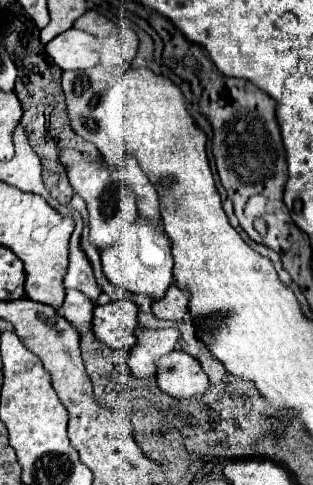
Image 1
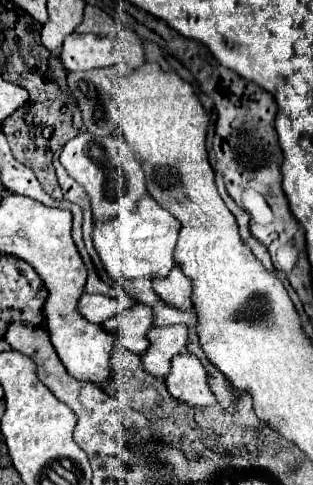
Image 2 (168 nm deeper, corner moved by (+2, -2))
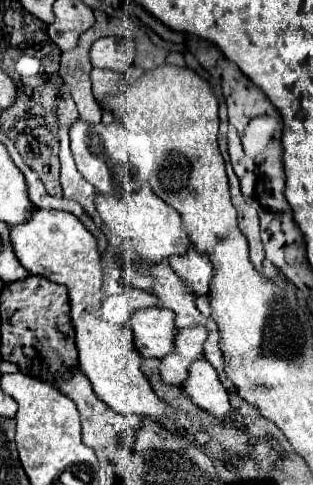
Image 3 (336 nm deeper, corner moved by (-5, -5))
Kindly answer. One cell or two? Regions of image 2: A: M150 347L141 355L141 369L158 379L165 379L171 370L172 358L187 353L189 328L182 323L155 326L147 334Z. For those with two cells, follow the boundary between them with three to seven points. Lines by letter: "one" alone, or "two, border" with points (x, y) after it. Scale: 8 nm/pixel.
A: one

